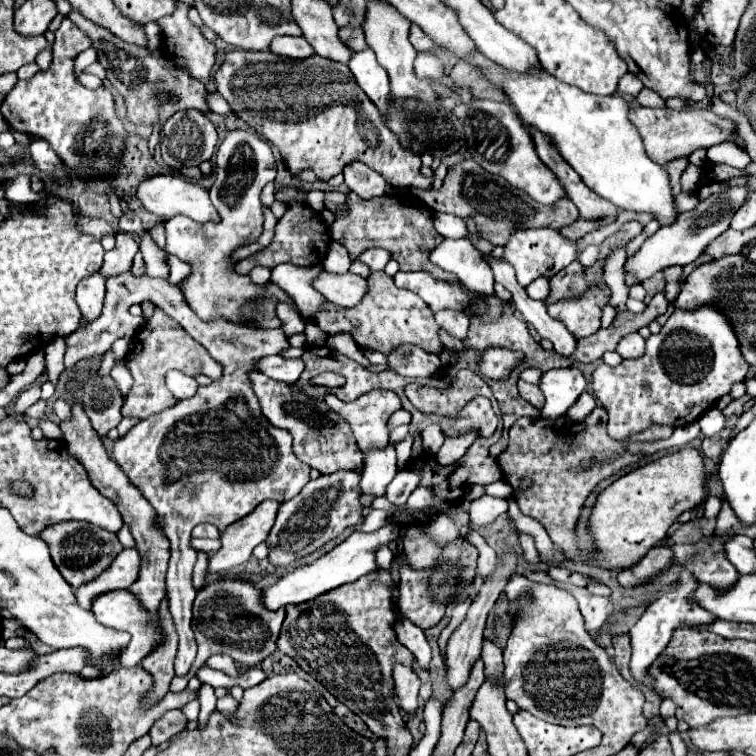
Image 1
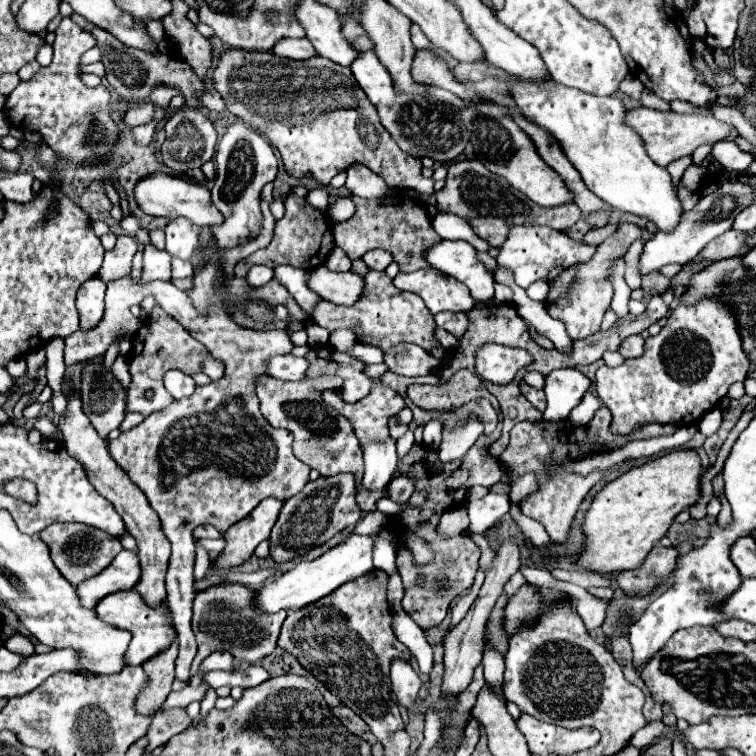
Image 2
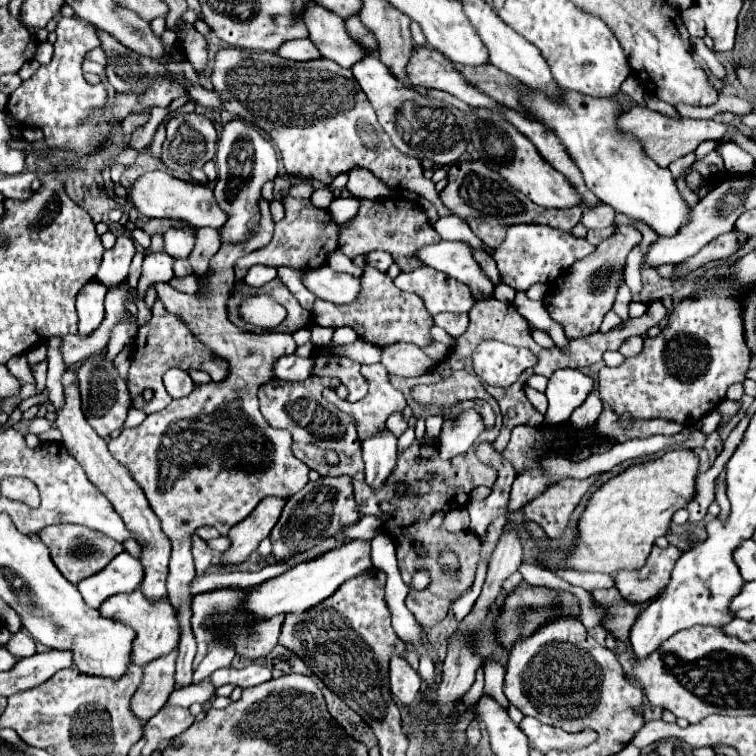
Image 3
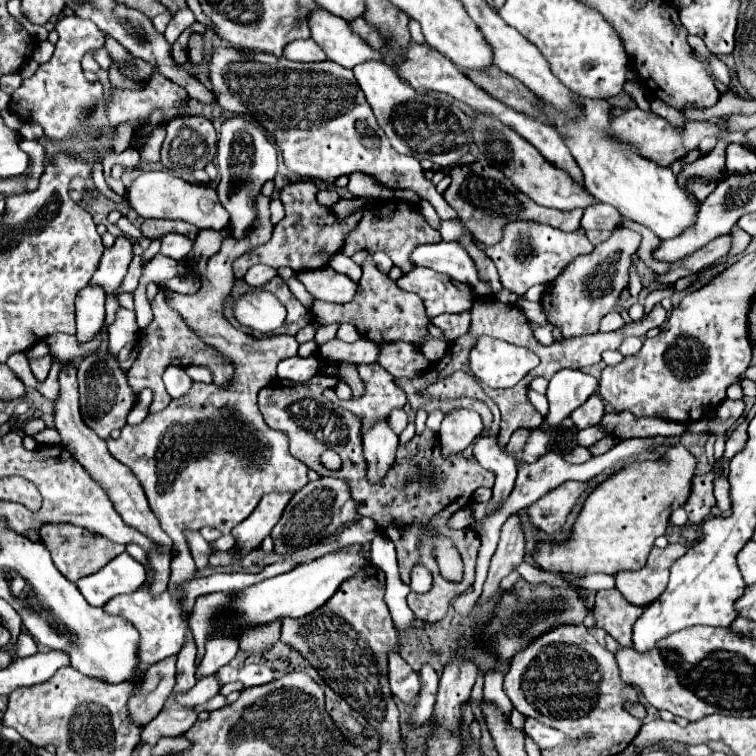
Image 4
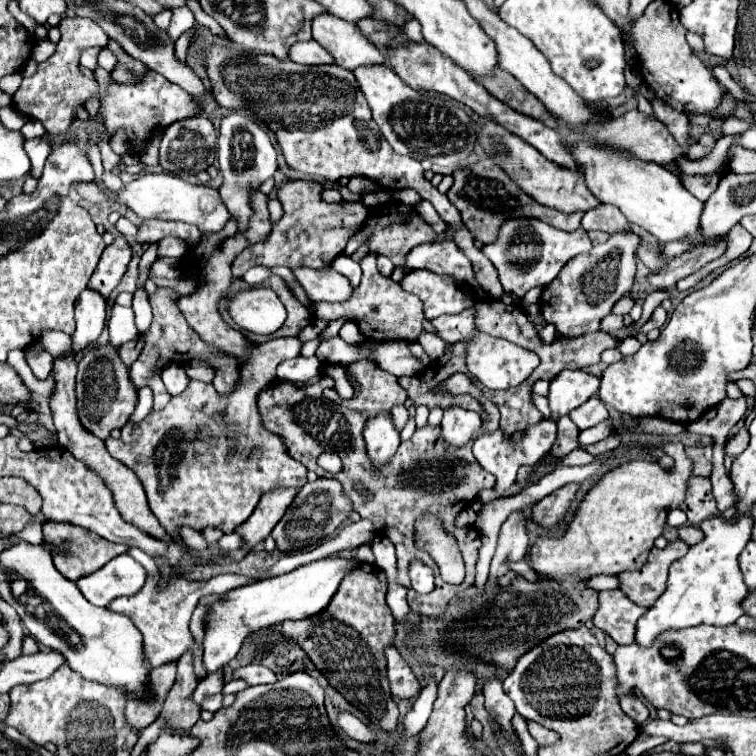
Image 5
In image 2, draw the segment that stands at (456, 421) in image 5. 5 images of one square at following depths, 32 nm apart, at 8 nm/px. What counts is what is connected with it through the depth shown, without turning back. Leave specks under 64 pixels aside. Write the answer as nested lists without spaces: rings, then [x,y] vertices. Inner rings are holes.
[[[472,414],[466,418],[464,426],[460,426],[456,430],[444,430],[442,432],[442,444],[438,448],[440,460],[442,462],[452,462],[454,458],[464,456],[482,432],[484,432],[484,426]]]

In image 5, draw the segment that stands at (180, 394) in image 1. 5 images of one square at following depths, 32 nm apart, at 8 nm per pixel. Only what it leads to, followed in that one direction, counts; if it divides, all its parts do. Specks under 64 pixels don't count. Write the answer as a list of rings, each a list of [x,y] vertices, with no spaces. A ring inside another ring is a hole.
[[[166,364],[162,370],[162,382],[172,396],[178,396],[180,392],[184,392],[190,378],[186,376],[186,372],[180,364]]]

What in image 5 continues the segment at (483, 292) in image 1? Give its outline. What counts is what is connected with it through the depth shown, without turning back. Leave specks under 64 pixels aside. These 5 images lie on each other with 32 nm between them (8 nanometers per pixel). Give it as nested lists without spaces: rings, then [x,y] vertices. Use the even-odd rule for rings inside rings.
[[[450,240],[444,242],[428,242],[428,244],[418,244],[408,252],[404,260],[404,268],[396,268],[392,274],[392,280],[400,282],[408,272],[412,270],[430,270],[436,274],[448,274],[458,278],[460,282],[466,282],[468,286],[478,286],[474,280],[474,270],[466,254]]]

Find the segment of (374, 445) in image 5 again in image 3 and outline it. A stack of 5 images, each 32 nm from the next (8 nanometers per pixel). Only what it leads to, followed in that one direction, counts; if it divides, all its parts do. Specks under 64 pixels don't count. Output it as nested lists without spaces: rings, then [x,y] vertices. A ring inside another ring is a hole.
[[[384,426],[362,442],[366,462],[366,484],[378,488],[386,482],[396,466],[396,442],[398,438]]]

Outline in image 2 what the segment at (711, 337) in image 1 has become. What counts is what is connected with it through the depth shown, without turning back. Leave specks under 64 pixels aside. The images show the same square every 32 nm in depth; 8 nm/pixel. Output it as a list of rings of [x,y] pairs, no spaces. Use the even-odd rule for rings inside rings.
[[[704,298],[696,304],[678,304],[672,314],[668,316],[668,322],[666,326],[662,328],[662,332],[658,336],[650,336],[644,344],[644,354],[638,356],[638,358],[630,358],[630,360],[624,360],[624,364],[616,366],[616,368],[608,368],[608,366],[602,366],[598,372],[596,372],[596,392],[598,392],[598,398],[602,400],[604,406],[610,408],[612,416],[614,416],[614,422],[612,422],[612,430],[620,432],[620,434],[628,434],[632,432],[634,428],[642,426],[642,424],[648,424],[648,422],[670,422],[670,424],[684,424],[684,426],[690,426],[690,424],[696,424],[706,412],[714,410],[720,400],[726,396],[730,384],[734,382],[744,382],[746,380],[746,374],[748,374],[748,368],[750,368],[750,360],[748,356],[744,356],[744,346],[742,346],[742,340],[740,340],[740,328],[736,326],[736,312],[732,312],[732,304],[724,302],[722,298]]]

